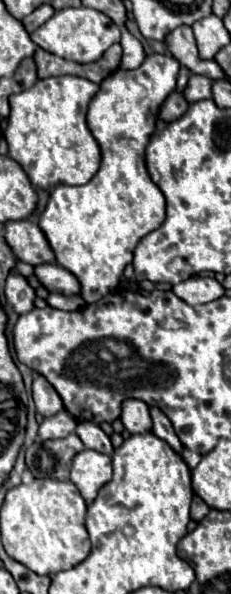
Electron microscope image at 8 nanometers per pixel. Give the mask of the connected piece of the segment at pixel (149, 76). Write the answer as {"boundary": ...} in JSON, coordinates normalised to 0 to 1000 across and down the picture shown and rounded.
{"boundary":[[[649,91],[632,94],[623,108],[597,118],[502,118],[433,141],[424,158],[398,165],[372,192],[372,209],[390,226],[433,246],[442,273],[407,300],[364,313],[242,313],[216,323],[216,337],[190,350],[190,357],[165,367],[165,380],[190,391],[234,431],[242,444],[312,458],[346,478],[346,498],[372,512],[424,508],[424,502],[459,498],[476,488],[511,481],[528,471],[537,451],[571,441],[571,424],[597,414],[597,407],[693,384],[693,377],[719,367],[719,340],[684,313],[649,303],[632,273],[623,273],[623,253],[667,226],[684,182],[727,165],[736,155],[762,148],[779,121],[779,104],[753,94],[710,91]]]}

